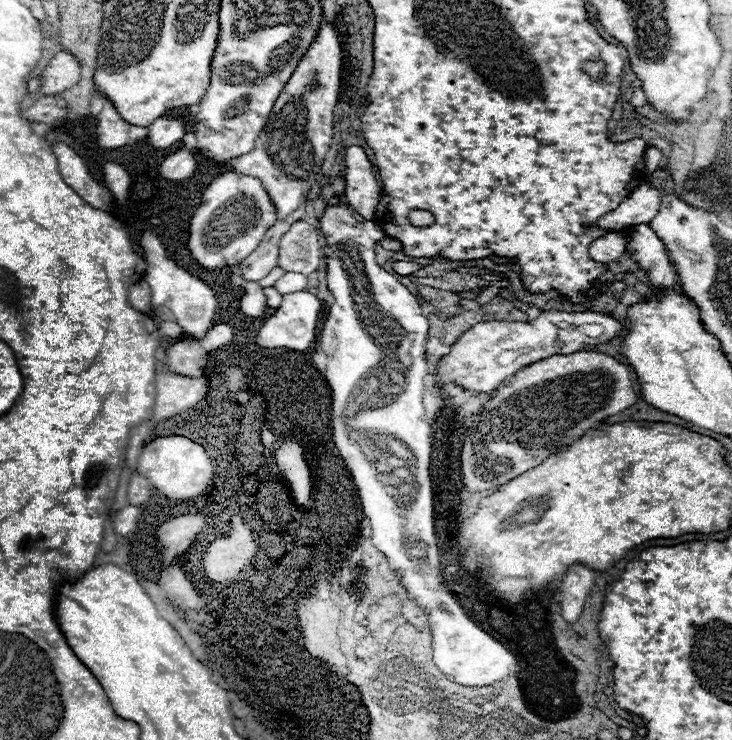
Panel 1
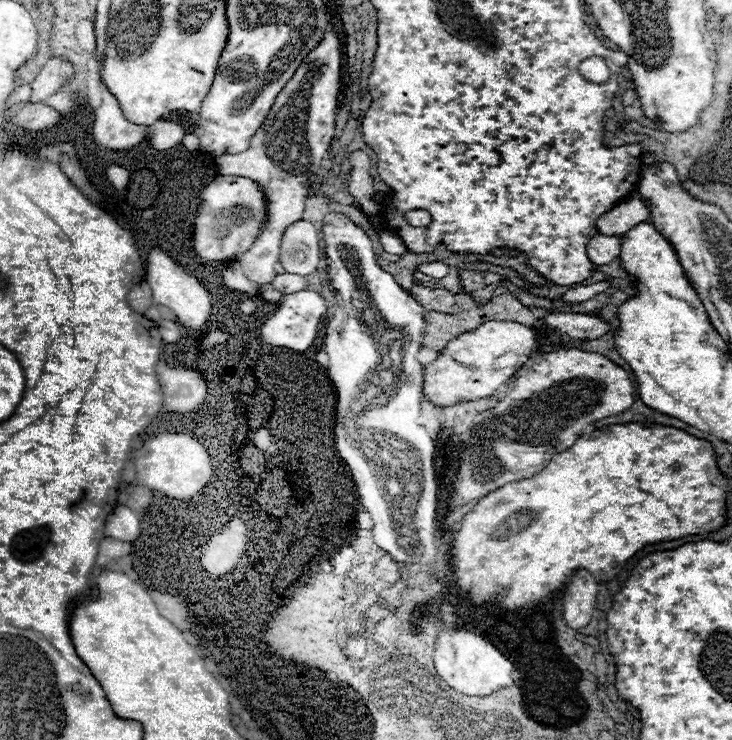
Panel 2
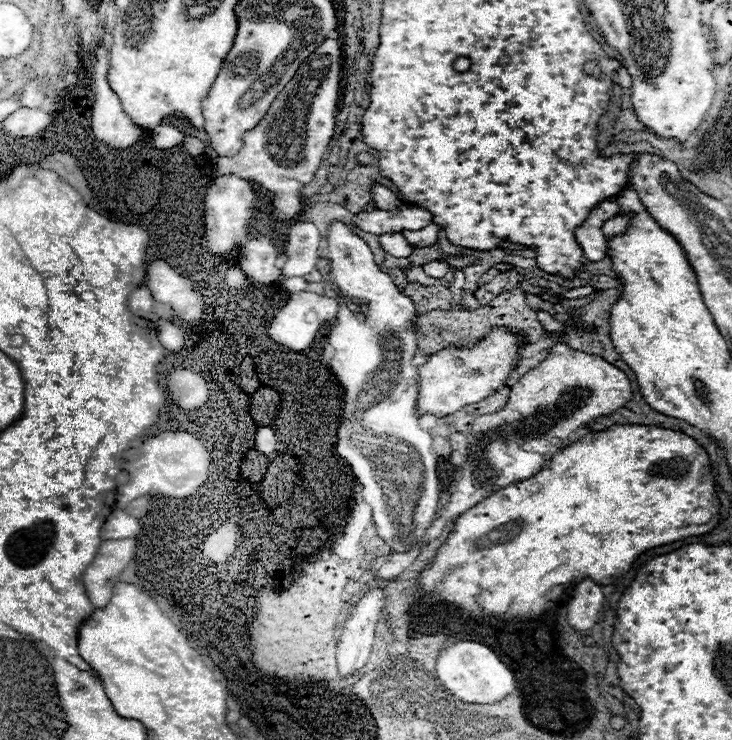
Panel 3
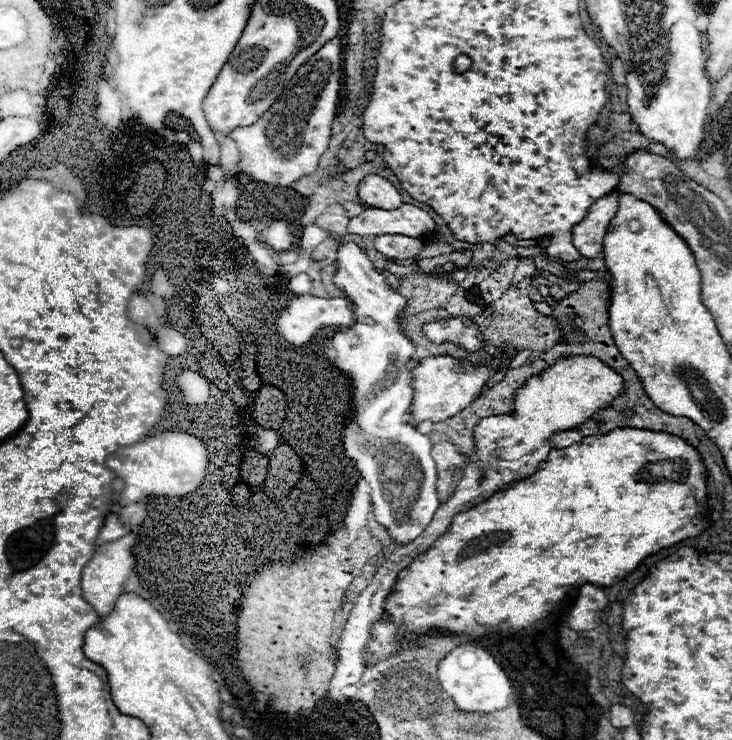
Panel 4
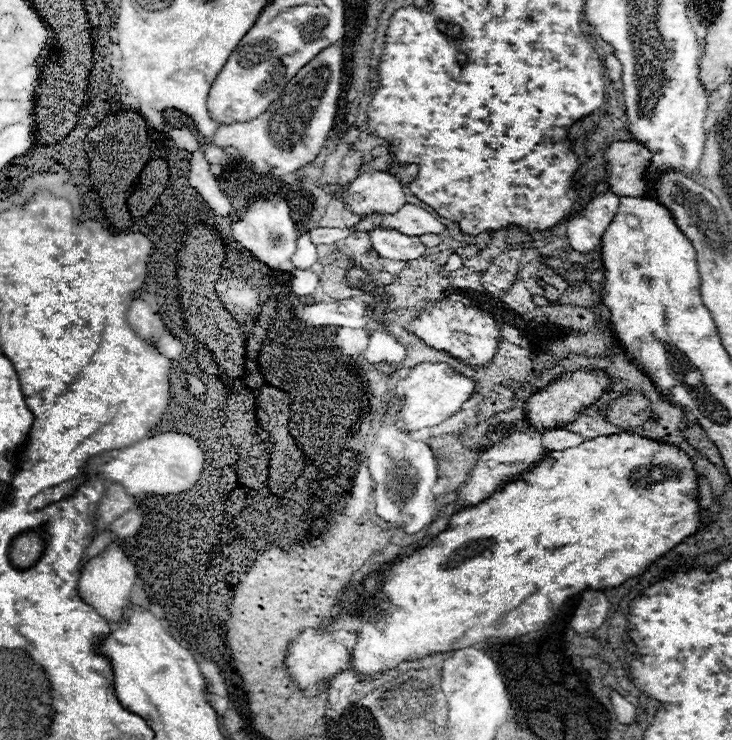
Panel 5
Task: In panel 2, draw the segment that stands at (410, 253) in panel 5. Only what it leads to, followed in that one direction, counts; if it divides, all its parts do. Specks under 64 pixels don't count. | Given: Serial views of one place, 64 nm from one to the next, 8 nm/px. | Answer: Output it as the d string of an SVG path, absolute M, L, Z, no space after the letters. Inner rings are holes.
M382 234L382 236L380 236L380 244L382 244L384 252L388 252L388 254L402 256L402 254L408 252L408 248L406 248L404 242L402 242L402 238L398 238L396 234Z

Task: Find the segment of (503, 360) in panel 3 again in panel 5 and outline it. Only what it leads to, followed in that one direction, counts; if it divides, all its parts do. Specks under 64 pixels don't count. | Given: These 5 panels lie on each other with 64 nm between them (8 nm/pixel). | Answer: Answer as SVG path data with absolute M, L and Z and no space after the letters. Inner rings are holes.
M422 362L418 366L414 366L400 382L398 382L398 396L404 398L404 406L398 412L398 422L400 428L404 432L416 432L420 428L428 428L428 426L436 426L444 420L448 420L450 416L454 416L464 402L470 398L474 390L474 384L456 374L448 364L430 364L430 362Z

